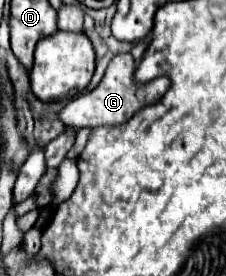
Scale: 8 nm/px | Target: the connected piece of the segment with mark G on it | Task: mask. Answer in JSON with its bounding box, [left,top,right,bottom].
[60,54,170,128]

